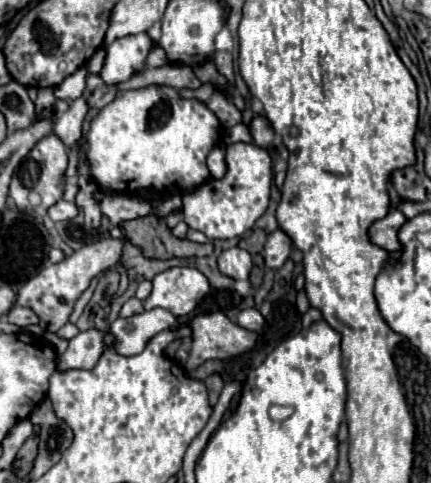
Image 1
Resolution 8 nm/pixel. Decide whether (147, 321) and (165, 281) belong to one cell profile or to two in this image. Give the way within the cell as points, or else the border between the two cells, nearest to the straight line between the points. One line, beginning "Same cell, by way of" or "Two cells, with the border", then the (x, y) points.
Two cells, with the border (145, 311), (163, 308), (169, 310), (172, 314), (174, 314), (174, 316), (177, 316), (177, 319), (179, 321)

